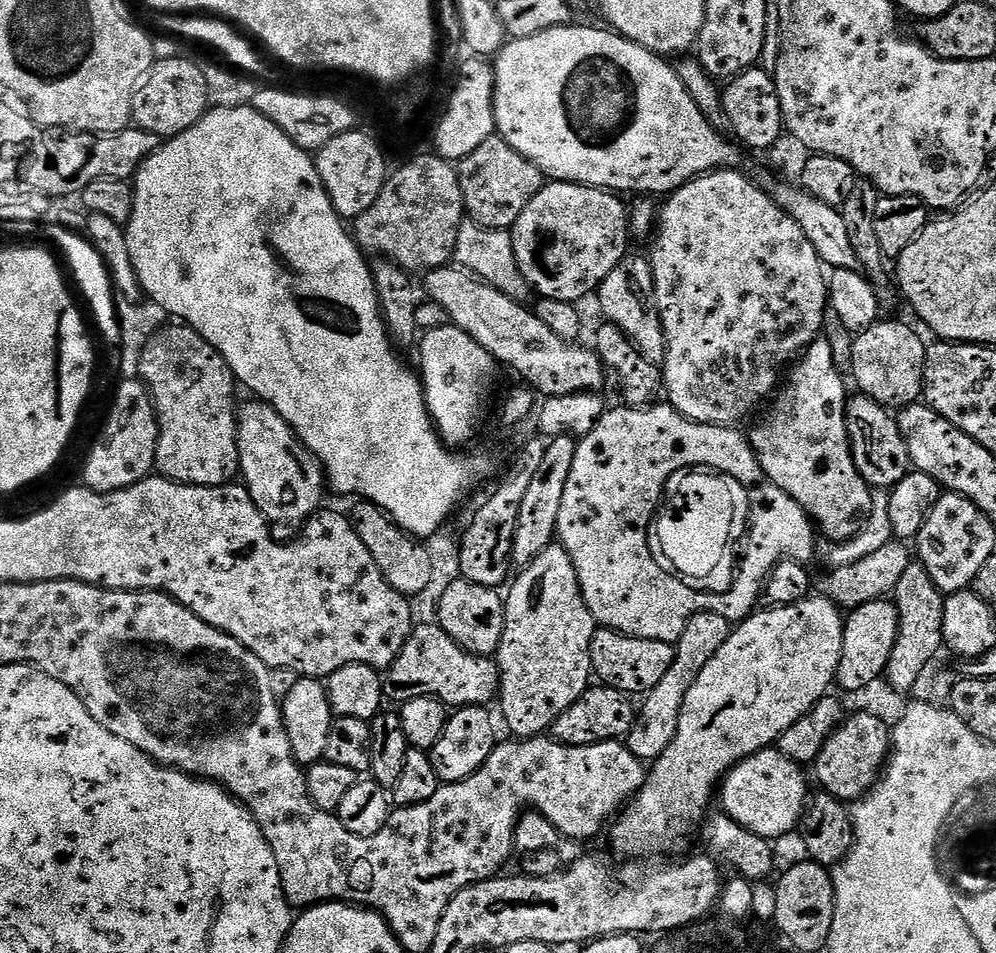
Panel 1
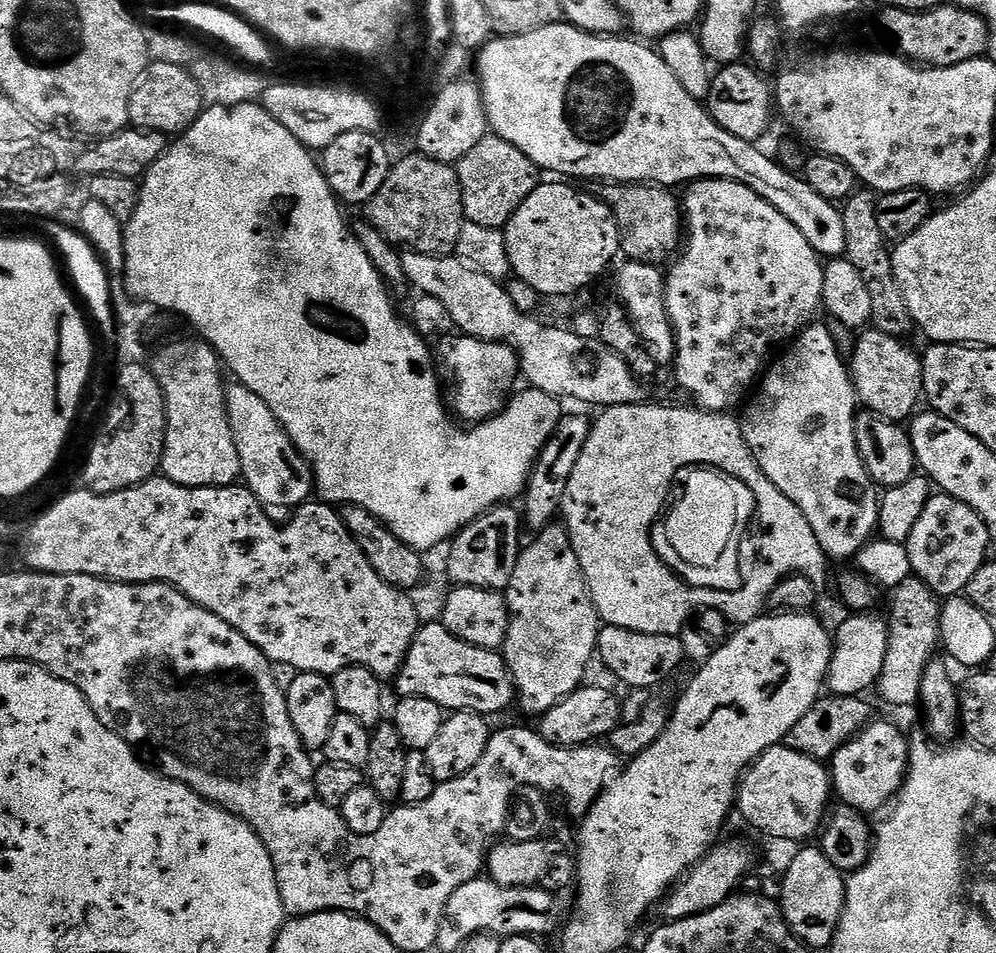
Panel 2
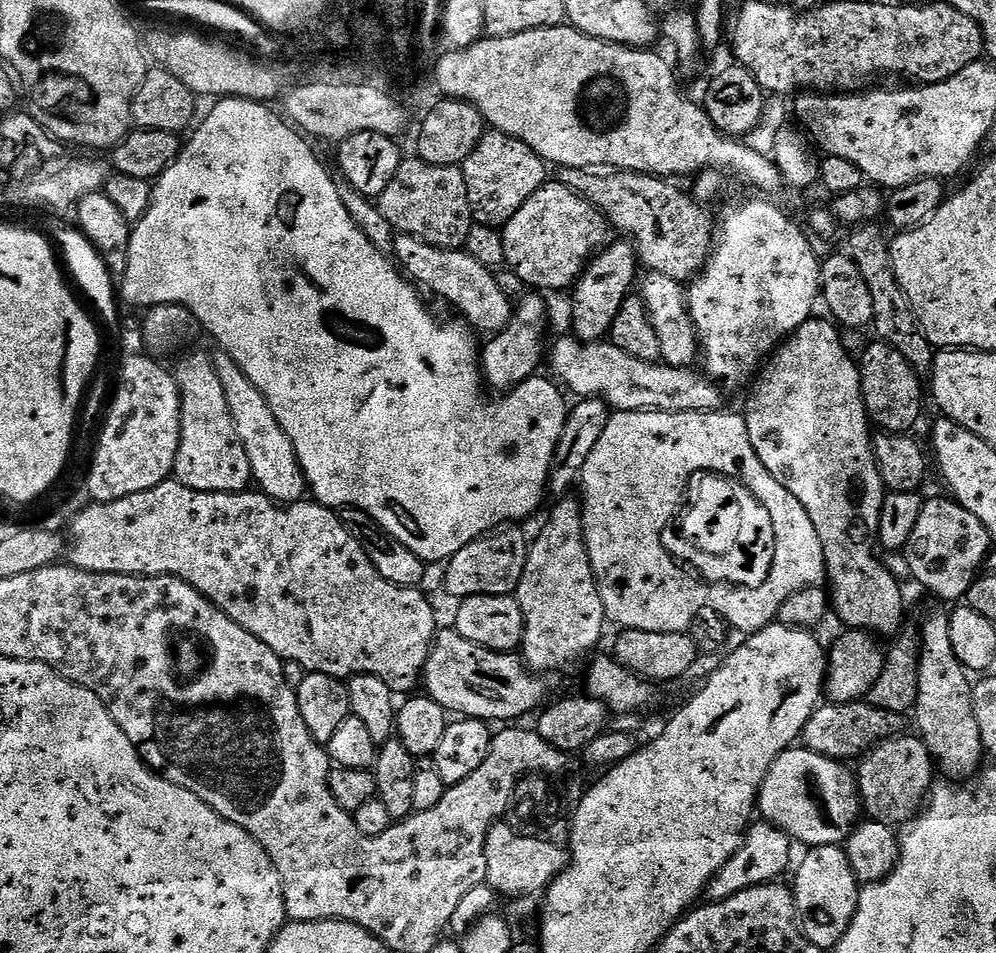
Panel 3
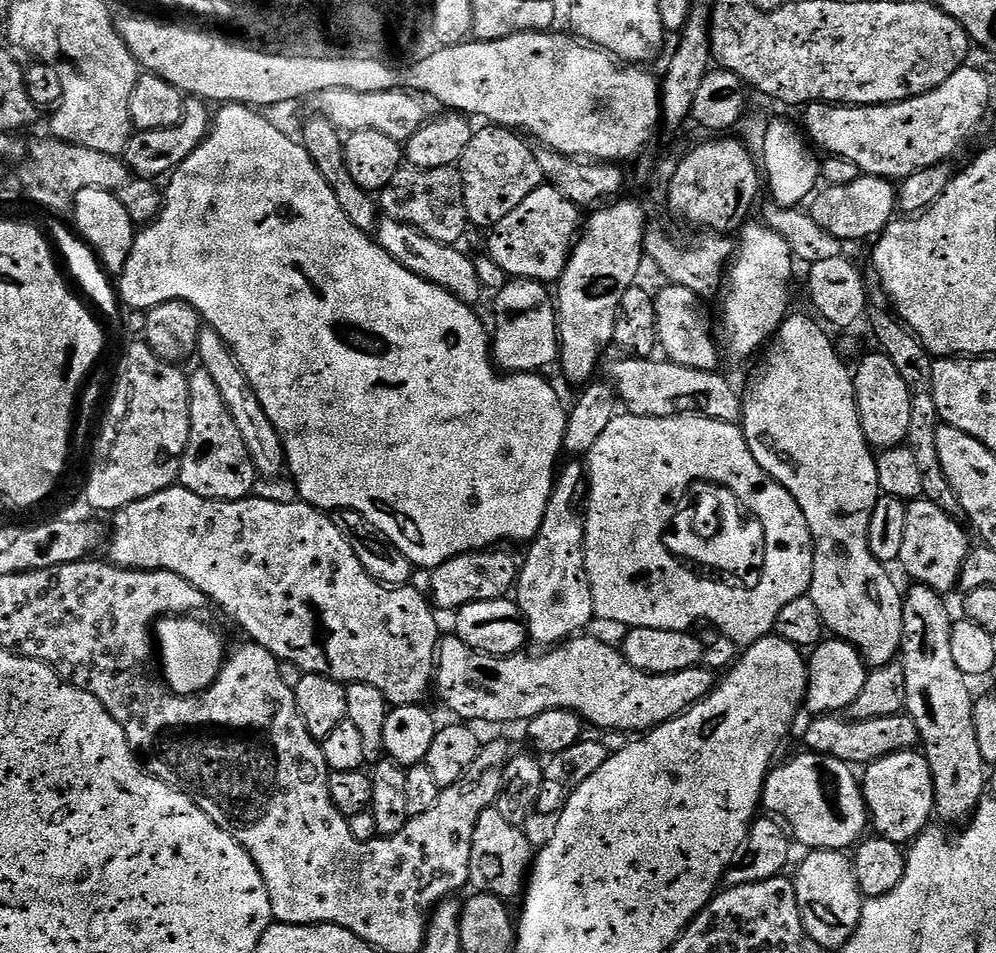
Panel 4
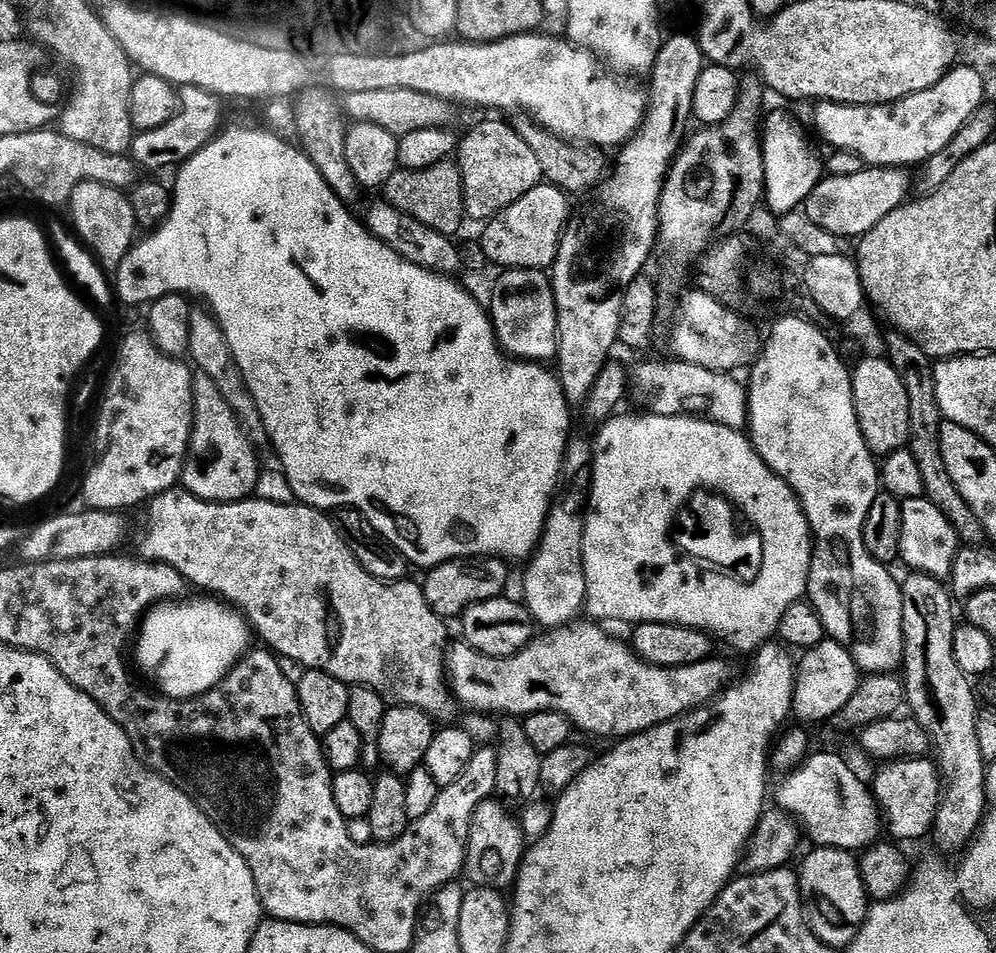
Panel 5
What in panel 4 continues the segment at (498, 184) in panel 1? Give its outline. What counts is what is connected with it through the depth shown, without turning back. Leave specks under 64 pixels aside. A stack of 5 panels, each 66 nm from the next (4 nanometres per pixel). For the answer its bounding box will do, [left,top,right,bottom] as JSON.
[458,126,545,230]

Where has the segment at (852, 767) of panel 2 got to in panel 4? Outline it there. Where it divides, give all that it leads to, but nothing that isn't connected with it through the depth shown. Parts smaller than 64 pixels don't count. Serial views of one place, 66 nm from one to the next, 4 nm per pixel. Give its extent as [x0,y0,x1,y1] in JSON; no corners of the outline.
[862,751,936,846]

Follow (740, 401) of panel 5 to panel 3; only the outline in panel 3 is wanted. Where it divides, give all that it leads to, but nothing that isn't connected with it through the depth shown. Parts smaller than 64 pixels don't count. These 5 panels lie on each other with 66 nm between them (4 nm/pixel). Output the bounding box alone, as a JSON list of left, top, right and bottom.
[551,335,721,412]

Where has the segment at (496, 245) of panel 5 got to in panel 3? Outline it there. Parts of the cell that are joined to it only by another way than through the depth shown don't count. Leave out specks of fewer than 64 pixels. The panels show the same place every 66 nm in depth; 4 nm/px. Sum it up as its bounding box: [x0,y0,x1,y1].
[501,182,608,293]

